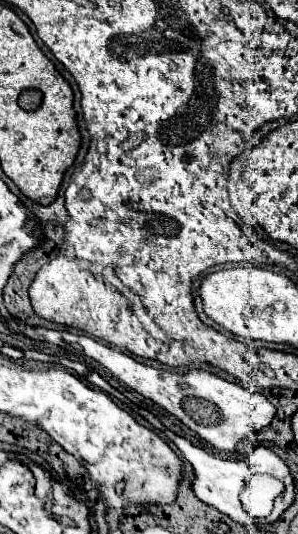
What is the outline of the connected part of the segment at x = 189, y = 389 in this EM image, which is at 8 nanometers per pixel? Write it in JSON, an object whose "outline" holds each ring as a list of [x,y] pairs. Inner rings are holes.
{"outline":[[[29,327],[29,337],[35,341],[49,341],[49,343],[61,345],[61,347],[77,345],[87,357],[99,361],[105,369],[109,369],[113,377],[117,377],[119,381],[129,385],[133,391],[141,393],[143,397],[151,399],[153,403],[157,403],[159,407],[163,407],[165,411],[175,415],[191,431],[195,431],[201,439],[209,441],[213,447],[223,449],[223,451],[235,451],[235,447],[241,439],[265,429],[277,413],[277,409],[267,401],[265,395],[251,393],[239,385],[229,383],[221,377],[215,377],[207,371],[195,369],[195,371],[187,371],[187,373],[179,375],[179,373],[171,373],[165,369],[155,369],[155,367],[143,365],[143,363],[135,361],[133,357],[129,357],[117,349],[111,349],[87,335],[73,335],[69,331],[51,331],[51,329],[43,329],[43,327],[37,327],[37,329]]]}

